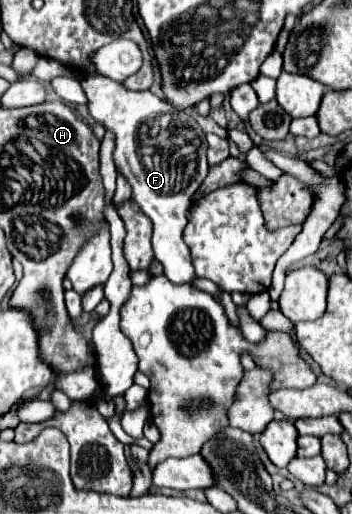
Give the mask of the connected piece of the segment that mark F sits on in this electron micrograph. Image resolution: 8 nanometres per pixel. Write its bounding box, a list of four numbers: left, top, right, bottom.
[29,58,207,284]

